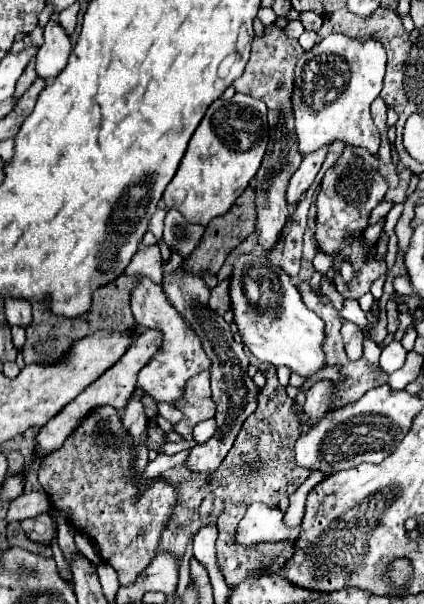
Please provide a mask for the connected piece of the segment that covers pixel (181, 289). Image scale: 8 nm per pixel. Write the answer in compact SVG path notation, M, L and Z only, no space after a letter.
M174 269L164 277L162 287L164 287L168 301L178 309L178 313L188 321L188 325L192 325L192 329L196 331L196 335L200 337L200 341L204 345L204 351L212 359L210 381L212 381L212 399L216 401L216 417L214 419L218 423L218 429L216 429L212 439L208 439L202 445L192 447L192 453L186 461L188 467L196 473L200 473L200 471L212 473L222 463L226 453L230 451L230 447L232 447L242 423L246 421L246 417L252 415L252 411L256 409L260 387L256 387L252 377L248 377L248 373L246 373L248 357L244 353L244 345L234 341L232 329L226 323L226 319L208 305L210 289L204 285L204 281L194 273Z

